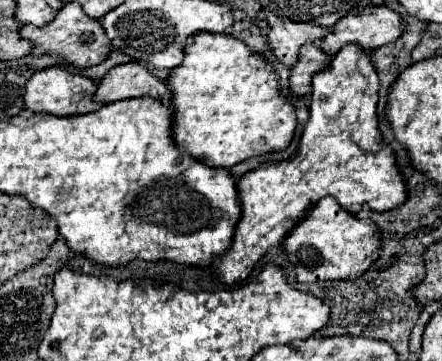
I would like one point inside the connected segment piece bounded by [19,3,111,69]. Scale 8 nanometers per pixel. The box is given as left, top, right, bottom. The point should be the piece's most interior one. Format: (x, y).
(72, 36)

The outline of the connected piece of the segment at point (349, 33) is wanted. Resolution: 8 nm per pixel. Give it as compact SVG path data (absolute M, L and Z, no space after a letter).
M369 5L369 7L366 6L350 12L345 19L339 19L331 27L329 35L325 35L321 39L321 49L327 55L335 55L345 45L359 45L365 51L373 51L377 47L383 47L383 45L395 41L401 35L401 29L403 29L401 17L395 11L391 11L391 9L383 7L383 5Z

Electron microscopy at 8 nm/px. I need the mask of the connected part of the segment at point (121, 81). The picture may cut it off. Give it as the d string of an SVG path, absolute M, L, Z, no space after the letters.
M123 63L113 67L101 81L95 93L95 103L111 103L129 97L153 97L157 101L169 101L169 89L145 67L137 63Z

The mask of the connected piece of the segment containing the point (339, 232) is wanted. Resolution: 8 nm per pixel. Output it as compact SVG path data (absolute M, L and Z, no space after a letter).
M333 197L319 199L305 219L281 241L295 277L299 283L323 281L323 279L347 279L347 275L363 275L379 255L379 231L371 219L357 219L337 205Z

